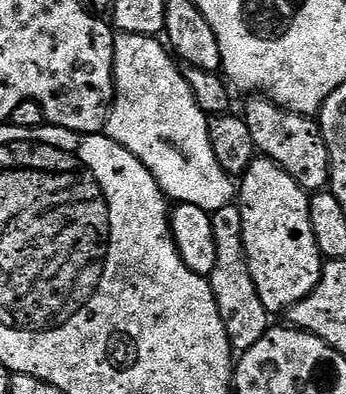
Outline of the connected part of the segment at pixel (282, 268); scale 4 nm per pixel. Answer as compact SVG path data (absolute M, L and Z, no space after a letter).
M257 158L241 177L237 203L241 210L245 254L253 274L253 286L257 286L257 294L261 294L261 302L265 302L268 313L286 313L318 286L323 273L325 261L309 222L311 196L293 182L277 162Z

